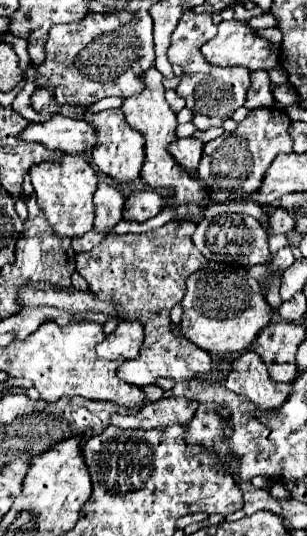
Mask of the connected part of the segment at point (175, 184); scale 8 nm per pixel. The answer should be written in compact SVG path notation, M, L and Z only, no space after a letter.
M150 67L148 71L142 73L140 77L144 81L144 89L138 95L126 97L122 103L122 111L126 115L126 121L138 129L144 139L146 139L146 161L142 167L142 181L154 189L168 189L170 191L170 203L168 205L180 205L180 203L210 203L208 201L208 193L204 193L204 187L200 185L198 179L190 177L186 171L180 169L180 165L176 165L176 161L172 159L172 155L168 153L168 141L172 141L174 131L176 131L176 113L170 109L170 105L164 99L164 85L162 85L162 73L156 67Z

